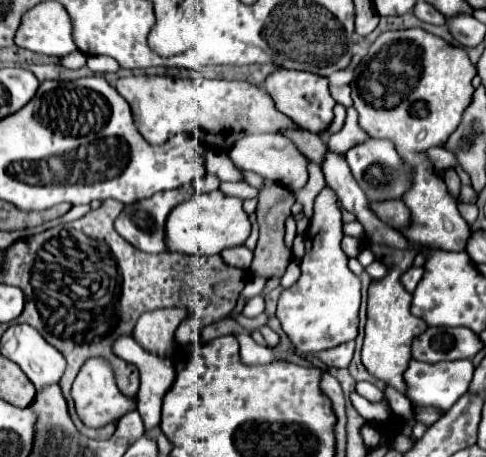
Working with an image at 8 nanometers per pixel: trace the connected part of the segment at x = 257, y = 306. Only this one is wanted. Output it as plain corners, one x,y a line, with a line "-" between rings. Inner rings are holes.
253,296
253,298
249,298
247,302
245,302
245,306
243,306
243,316
249,316
249,318
253,318
253,316
257,316
257,314
261,314
265,310
265,302
263,302
263,296

